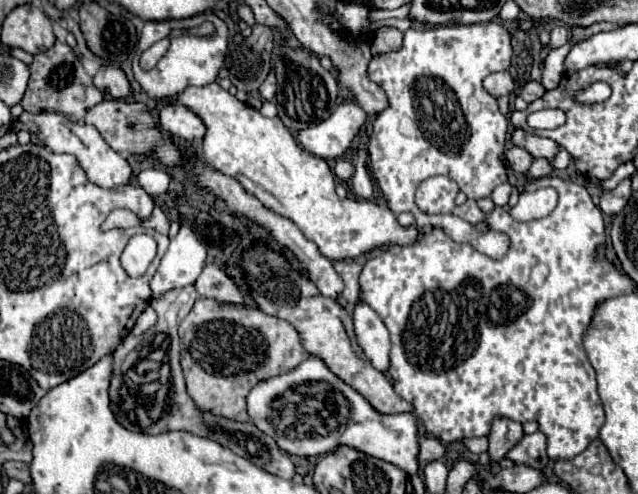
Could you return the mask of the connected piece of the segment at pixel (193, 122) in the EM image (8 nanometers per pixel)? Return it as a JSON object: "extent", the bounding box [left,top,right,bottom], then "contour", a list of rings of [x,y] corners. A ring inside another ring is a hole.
{"extent":[159,105,205,141],"contour":[[[165,105],[159,113],[159,127],[161,131],[173,137],[177,135],[179,139],[185,141],[203,139],[205,135],[205,125],[201,123],[201,119],[193,111],[181,105]]]}

